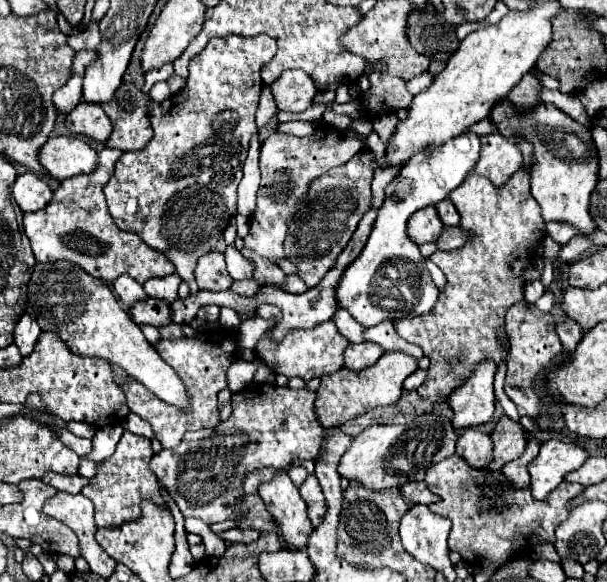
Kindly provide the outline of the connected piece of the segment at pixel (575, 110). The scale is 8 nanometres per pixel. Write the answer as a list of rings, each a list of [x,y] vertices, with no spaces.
[[[543,87],[543,89],[541,89],[541,101],[543,101],[543,103],[553,103],[555,107],[563,109],[569,117],[575,117],[579,123],[583,123],[583,125],[589,127],[589,121],[591,121],[591,119],[587,119],[581,101],[579,101],[575,95],[569,97],[569,95],[563,95],[561,91],[549,91],[549,89]]]

